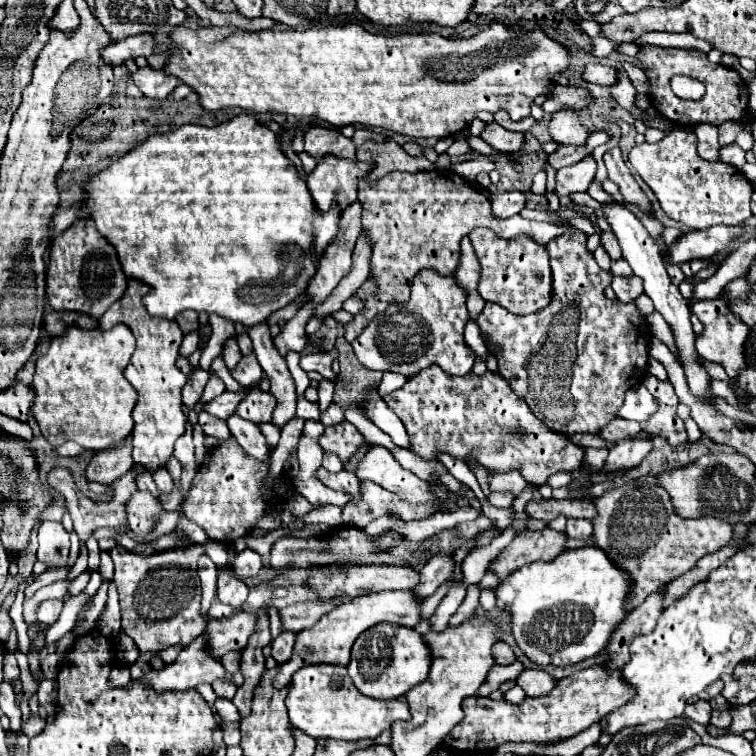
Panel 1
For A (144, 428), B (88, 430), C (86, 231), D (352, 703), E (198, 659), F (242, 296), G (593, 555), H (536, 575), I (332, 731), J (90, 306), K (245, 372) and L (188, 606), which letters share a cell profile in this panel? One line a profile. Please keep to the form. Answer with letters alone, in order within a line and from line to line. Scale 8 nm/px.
A
B
C J
D I
E
F
G H
K
L

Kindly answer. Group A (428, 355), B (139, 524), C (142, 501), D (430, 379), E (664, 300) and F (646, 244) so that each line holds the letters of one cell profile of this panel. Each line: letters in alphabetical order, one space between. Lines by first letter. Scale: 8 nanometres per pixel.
A
B C
D
E F

